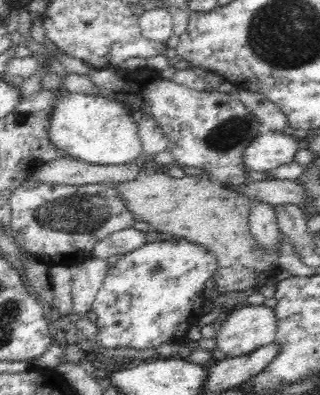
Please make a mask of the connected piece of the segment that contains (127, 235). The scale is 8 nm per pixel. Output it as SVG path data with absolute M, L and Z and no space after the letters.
M134 228L122 229L107 235L104 239L97 241L92 248L90 256L105 259L109 255L124 255L126 252L134 251L146 243L145 233Z

